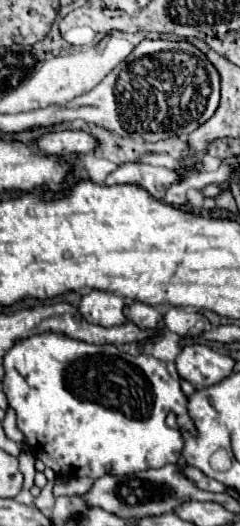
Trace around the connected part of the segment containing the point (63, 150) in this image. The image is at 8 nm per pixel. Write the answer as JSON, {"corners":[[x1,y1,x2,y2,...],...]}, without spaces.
{"corners":[[55,131,43,135,37,145,51,155,67,157,67,155,85,155,93,153,99,147,99,141,87,131]]}

